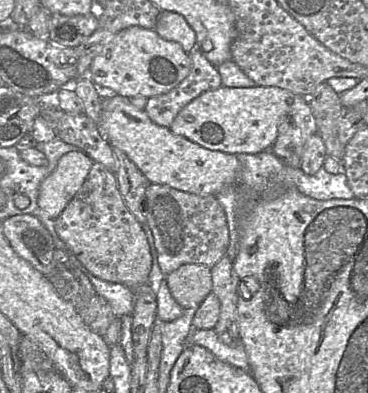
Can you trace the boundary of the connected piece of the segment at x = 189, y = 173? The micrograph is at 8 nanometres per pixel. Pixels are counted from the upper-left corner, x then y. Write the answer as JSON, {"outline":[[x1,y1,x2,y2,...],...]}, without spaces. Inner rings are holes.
{"outline":[[117,94,103,98,98,128,110,145,122,150,153,184,163,184,202,196,216,196,223,188,237,181,241,164,236,155,204,148,183,136,174,134,170,128,157,125,150,119,146,110,139,110,129,98]]}

